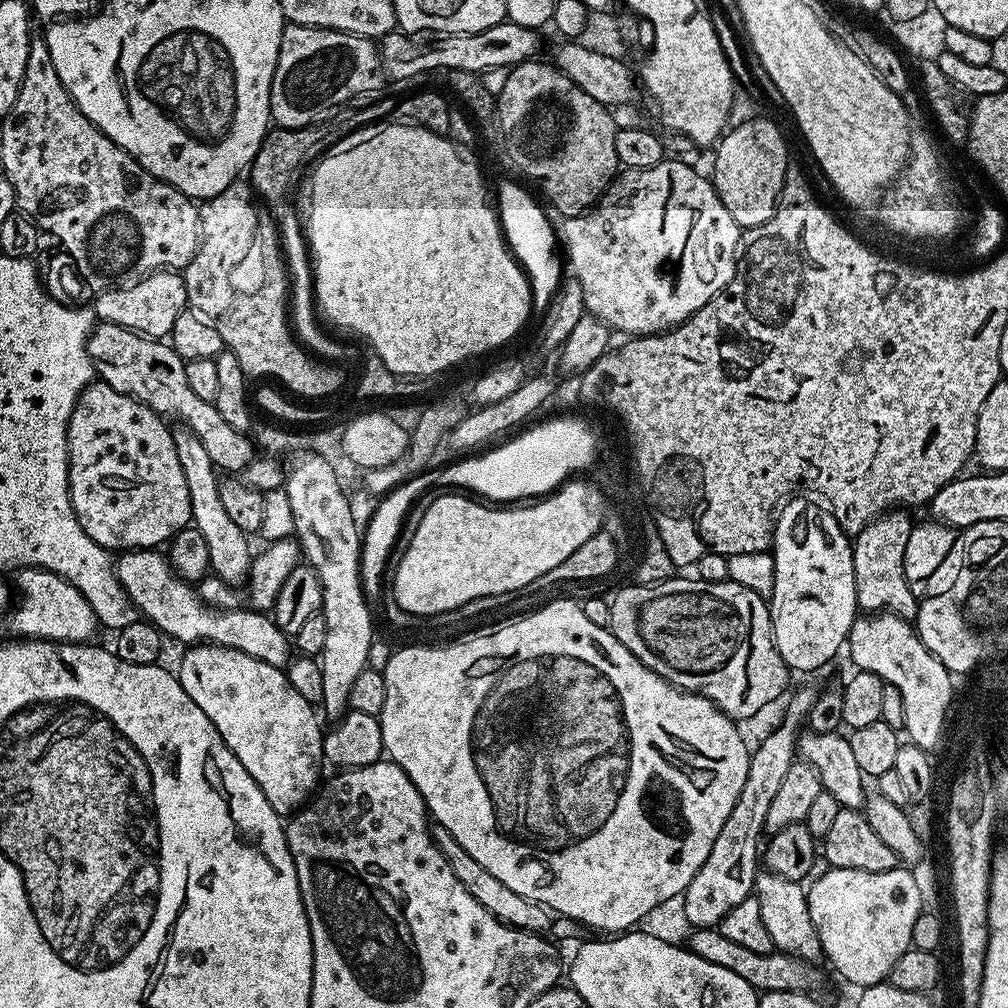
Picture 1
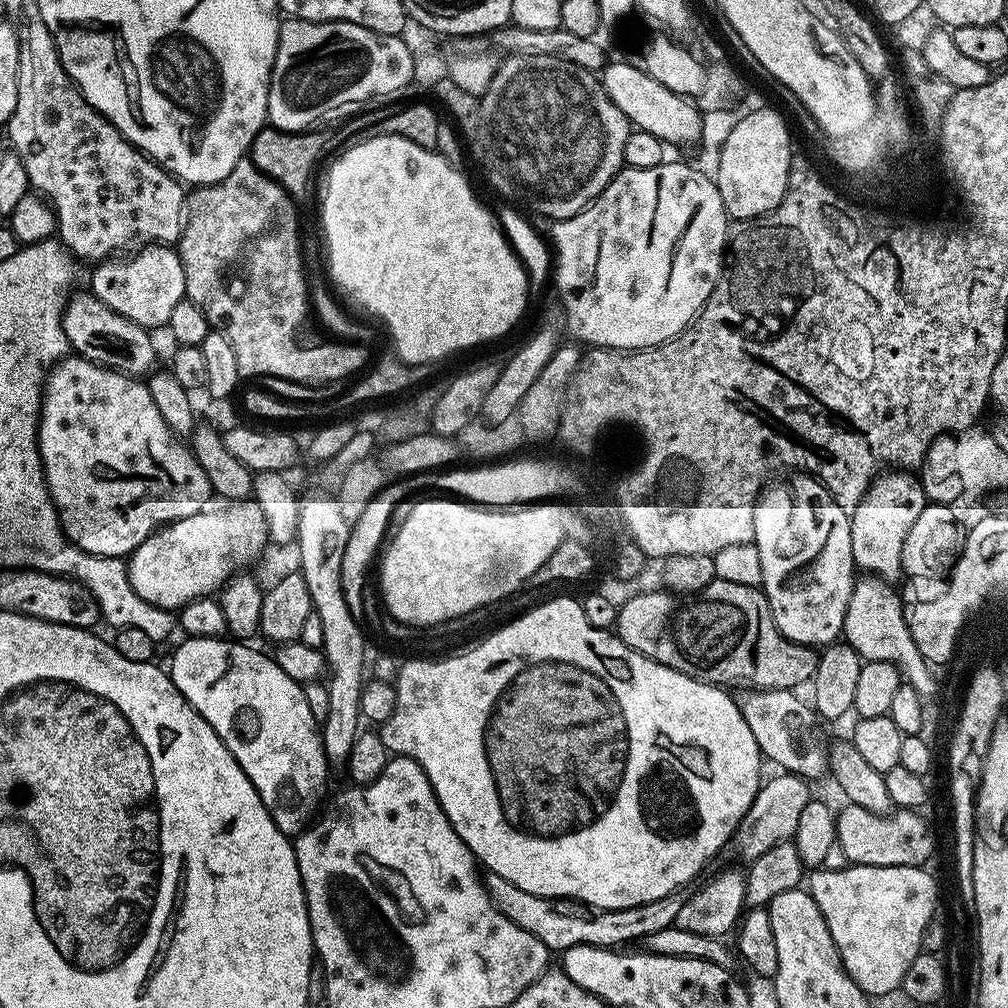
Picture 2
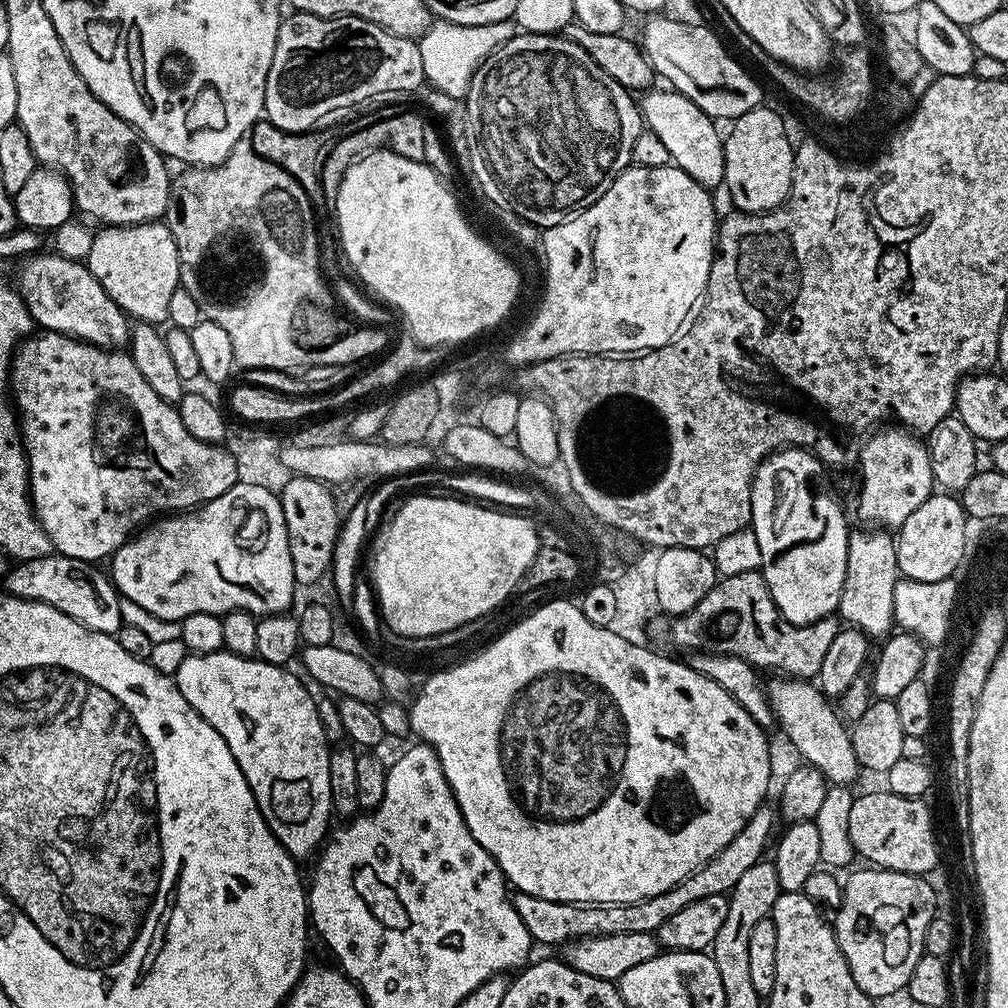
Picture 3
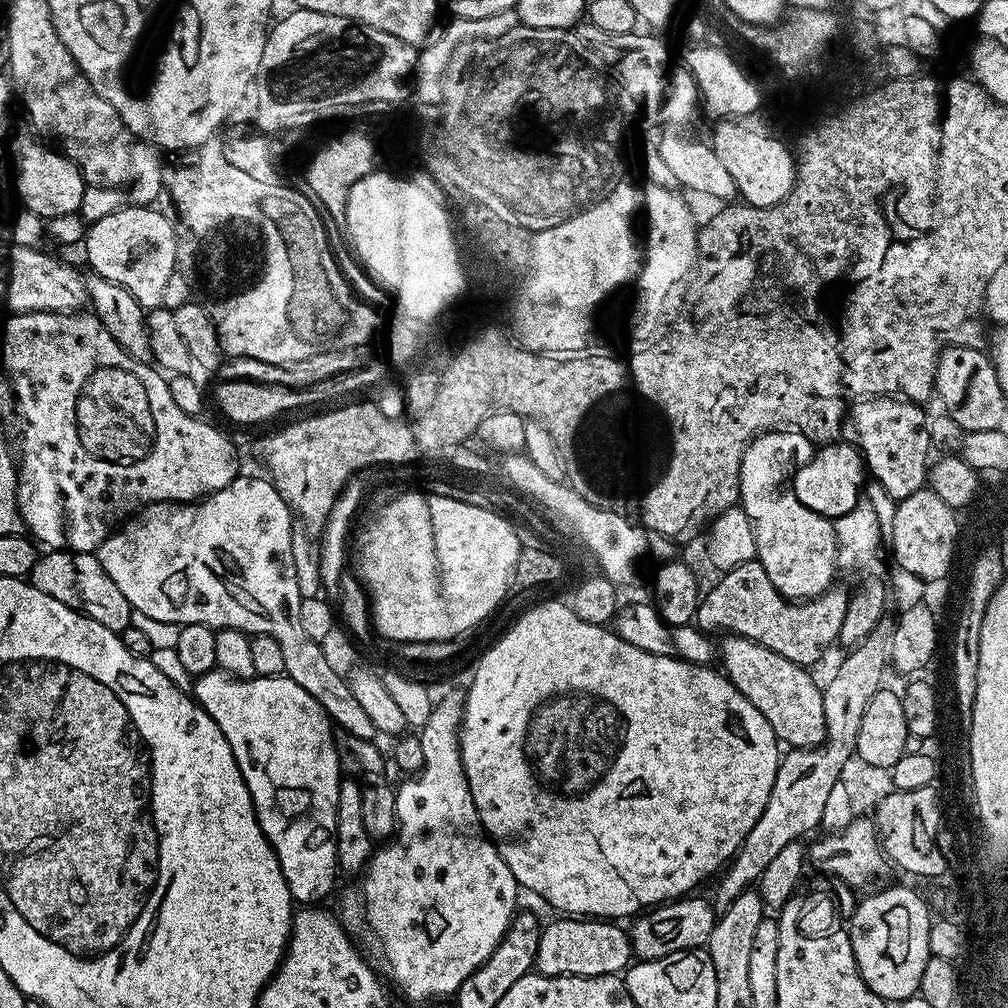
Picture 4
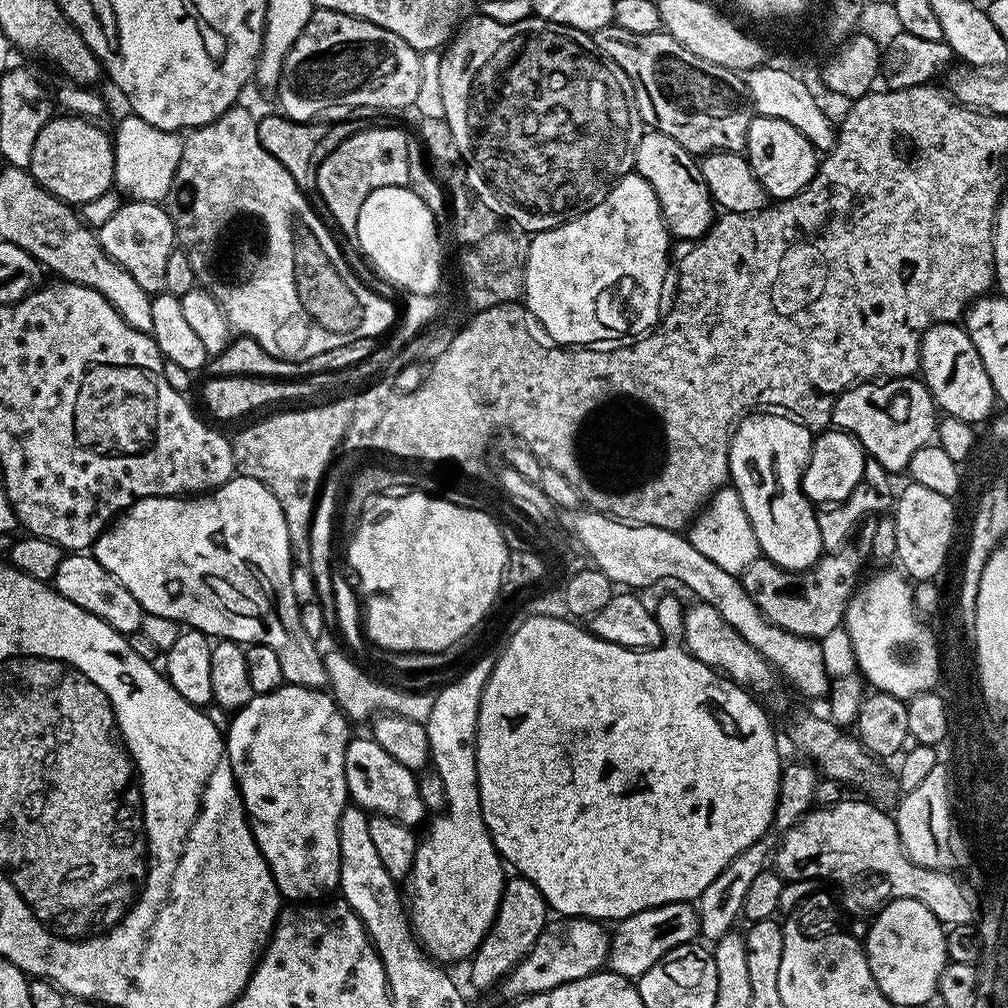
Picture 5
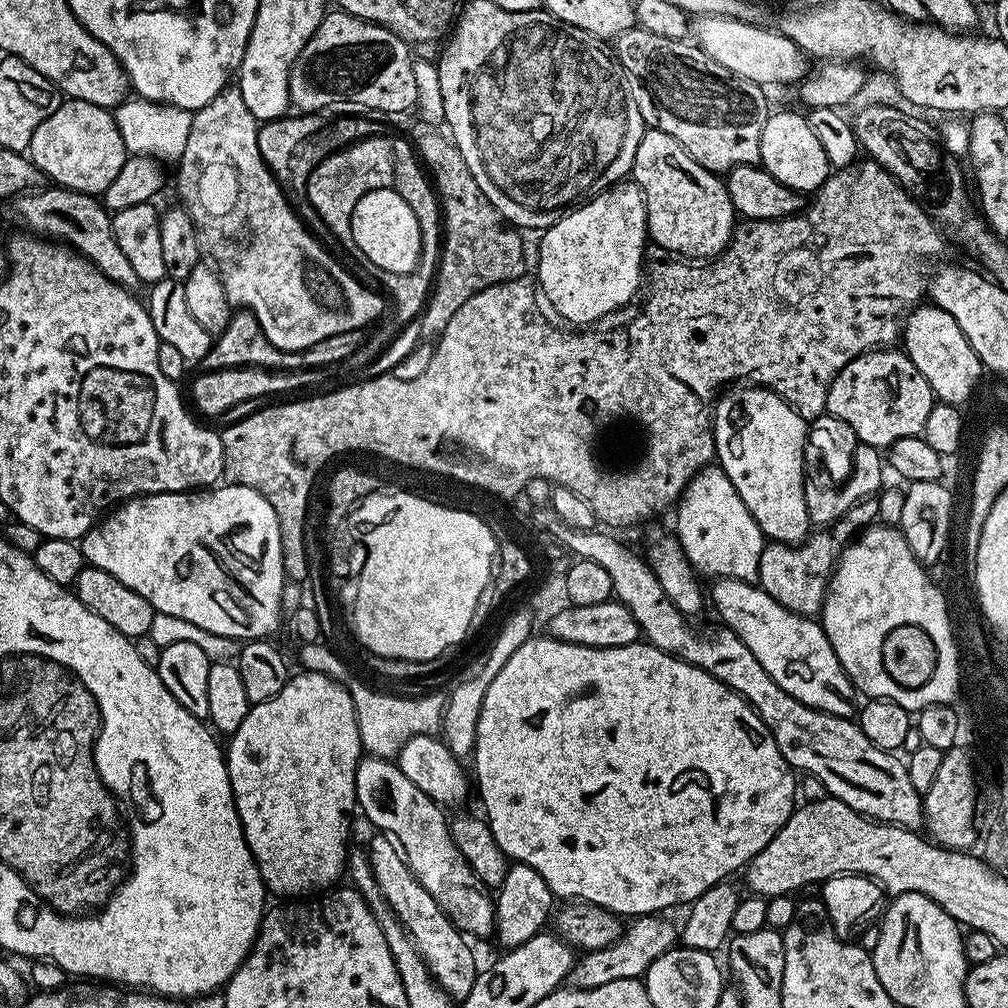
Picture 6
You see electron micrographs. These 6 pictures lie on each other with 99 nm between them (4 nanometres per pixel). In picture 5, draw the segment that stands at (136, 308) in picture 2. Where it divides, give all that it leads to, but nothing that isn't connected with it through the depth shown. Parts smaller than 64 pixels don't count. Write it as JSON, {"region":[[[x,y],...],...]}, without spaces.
{"region":[[[129,199],[121,203],[119,210],[106,221],[106,226],[98,229],[98,235],[102,250],[106,250],[126,274],[131,274],[142,290],[149,294],[164,291],[166,262],[178,244],[176,226],[168,216],[167,207],[150,200]]]}

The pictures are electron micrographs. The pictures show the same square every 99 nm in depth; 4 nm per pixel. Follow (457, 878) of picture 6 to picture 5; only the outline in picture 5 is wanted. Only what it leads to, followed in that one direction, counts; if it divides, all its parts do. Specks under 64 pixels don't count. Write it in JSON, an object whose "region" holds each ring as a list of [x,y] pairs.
{"region":[[[349,739],[344,769],[348,794],[355,807],[362,808],[369,814],[394,818],[409,826],[425,823],[426,809],[416,785],[417,777],[413,769],[402,766],[402,762],[390,758],[390,754],[386,754],[386,750],[382,750],[382,746],[378,746],[376,740]]]}

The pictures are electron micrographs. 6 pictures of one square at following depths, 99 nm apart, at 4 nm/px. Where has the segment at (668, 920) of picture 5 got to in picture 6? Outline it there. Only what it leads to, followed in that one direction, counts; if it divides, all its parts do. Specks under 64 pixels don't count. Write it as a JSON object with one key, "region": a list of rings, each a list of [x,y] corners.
{"region":[[[659,915],[641,916],[633,919],[632,924],[623,929],[619,940],[602,949],[589,951],[573,967],[570,984],[573,988],[593,988],[594,986],[606,986],[606,982],[614,982],[618,978],[630,978],[631,980],[643,977],[644,973],[654,961],[664,952],[673,947],[678,940],[678,928],[668,920],[660,920]]]}

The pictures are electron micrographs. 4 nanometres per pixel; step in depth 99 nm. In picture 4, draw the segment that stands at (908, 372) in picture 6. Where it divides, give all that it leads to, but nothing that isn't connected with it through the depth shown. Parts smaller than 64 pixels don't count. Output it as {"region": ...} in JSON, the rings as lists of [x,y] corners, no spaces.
{"region":[[[891,396],[864,398],[853,403],[844,417],[843,435],[860,449],[860,454],[864,457],[871,479],[875,483],[881,484],[886,490],[886,494],[890,494],[892,499],[897,502],[904,500],[910,494],[914,494],[919,488],[925,487],[928,478],[930,467],[928,448],[933,447],[933,442],[929,425],[926,423],[926,416],[924,418],[924,412],[920,408],[923,407],[919,403],[903,398]]]}

